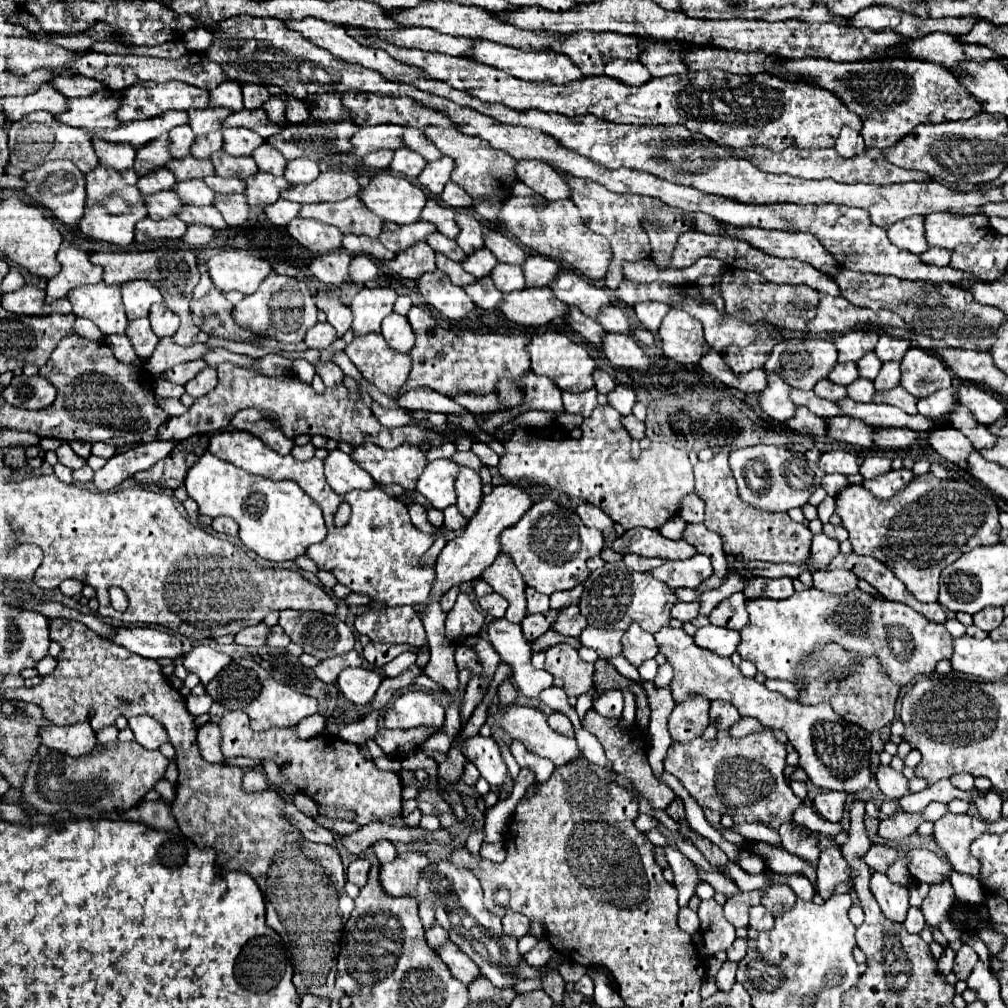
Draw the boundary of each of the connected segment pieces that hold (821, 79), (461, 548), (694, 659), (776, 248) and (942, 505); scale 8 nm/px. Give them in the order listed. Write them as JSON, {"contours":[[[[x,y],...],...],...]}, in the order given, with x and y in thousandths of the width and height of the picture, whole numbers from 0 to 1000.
{"contours":[[[[883,58],[869,62],[825,62],[825,60],[778,60],[774,67],[782,73],[808,77],[806,83],[827,91],[855,121],[859,147],[881,147],[893,141],[911,123],[933,123],[938,119],[964,117],[974,111],[970,99],[946,79],[946,75],[923,62],[905,58]]],[[[514,480],[490,482],[488,490],[480,492],[472,512],[464,518],[460,528],[456,532],[452,532],[450,536],[442,538],[440,546],[437,548],[437,552],[433,556],[431,593],[438,593],[438,589],[442,585],[446,585],[448,581],[456,581],[460,577],[476,573],[478,563],[482,563],[482,560],[488,560],[490,552],[494,552],[494,548],[496,548],[496,540],[494,540],[496,528],[500,524],[512,520],[526,502],[528,502],[528,494],[526,494],[524,486],[520,486],[518,482],[514,482]]],[[[657,623],[649,633],[655,647],[669,663],[665,685],[673,698],[685,690],[696,690],[704,696],[720,694],[734,706],[734,710],[746,710],[762,722],[776,724],[794,748],[794,760],[800,764],[804,774],[817,784],[855,786],[863,776],[863,734],[859,724],[835,714],[827,708],[823,698],[798,700],[790,694],[782,694],[778,688],[764,687],[758,679],[750,677],[750,673],[740,673],[724,653],[712,653],[708,647],[690,641],[688,633],[679,625]]],[[[726,224],[728,226],[728,236],[732,238],[740,238],[746,246],[752,246],[756,250],[760,250],[762,254],[770,254],[770,256],[790,256],[790,258],[796,258],[800,262],[806,262],[808,266],[819,270],[823,274],[823,270],[827,270],[827,266],[833,266],[833,262],[829,262],[827,254],[823,254],[823,250],[819,250],[819,246],[815,246],[815,242],[812,242],[810,234],[804,234],[802,230],[772,230],[772,228],[756,228],[756,226],[732,226],[732,224]]],[[[927,470],[907,472],[907,476],[903,476],[903,480],[895,484],[895,488],[889,488],[885,496],[871,496],[855,480],[843,480],[829,492],[829,510],[835,514],[835,522],[843,528],[847,548],[855,552],[867,552],[877,558],[913,597],[929,597],[935,563],[942,562],[968,542],[990,540],[994,524],[990,518],[990,504],[982,492],[976,492],[960,478],[933,476]]]]}

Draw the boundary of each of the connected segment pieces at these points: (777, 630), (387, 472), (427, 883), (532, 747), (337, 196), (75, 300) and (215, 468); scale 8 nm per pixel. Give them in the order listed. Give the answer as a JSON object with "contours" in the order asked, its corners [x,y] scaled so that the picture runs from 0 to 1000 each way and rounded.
{"contours":[[[[804,583],[788,587],[780,595],[740,595],[740,605],[744,617],[734,625],[736,639],[732,641],[732,649],[736,655],[748,657],[760,673],[782,675],[786,679],[792,679],[796,657],[821,637],[829,637],[853,653],[871,651],[881,671],[893,681],[915,669],[925,669],[933,655],[944,651],[944,631],[935,619],[919,615],[899,599],[869,595],[855,585],[827,591]]],[[[357,440],[347,450],[349,456],[359,460],[375,480],[397,480],[403,486],[413,486],[415,472],[423,464],[423,448],[415,442],[399,440],[391,446],[381,446],[373,440]]],[[[438,853],[435,859],[425,857],[419,865],[413,883],[407,887],[413,895],[425,891],[433,897],[433,913],[444,923],[446,933],[458,940],[476,960],[478,968],[482,968],[490,978],[502,980],[508,978],[512,968],[508,960],[514,958],[514,933],[498,927],[498,913],[484,905],[478,897],[478,879],[474,871],[466,863],[456,863],[444,853]]],[[[508,698],[506,702],[496,702],[496,700],[486,700],[486,706],[488,710],[492,712],[492,716],[498,720],[500,726],[504,726],[510,734],[516,734],[522,744],[538,750],[538,752],[544,752],[550,756],[550,760],[560,760],[563,758],[565,754],[577,750],[573,738],[569,732],[562,732],[554,726],[550,726],[544,718],[542,718],[542,708],[532,702],[524,702],[524,700],[512,700]]],[[[323,169],[317,171],[315,179],[308,183],[294,183],[280,190],[280,196],[296,200],[296,202],[308,202],[308,200],[333,200],[347,194],[353,194],[357,190],[357,183],[349,173]]],[[[103,280],[79,284],[67,290],[71,312],[91,317],[105,333],[121,331],[125,327],[125,310],[117,284],[105,284]]],[[[202,448],[198,456],[187,466],[185,476],[187,492],[196,498],[198,508],[210,514],[228,512],[238,522],[240,540],[268,558],[294,556],[304,550],[304,544],[323,534],[323,520],[317,502],[288,476],[272,478],[254,470],[246,470],[236,462]]]]}

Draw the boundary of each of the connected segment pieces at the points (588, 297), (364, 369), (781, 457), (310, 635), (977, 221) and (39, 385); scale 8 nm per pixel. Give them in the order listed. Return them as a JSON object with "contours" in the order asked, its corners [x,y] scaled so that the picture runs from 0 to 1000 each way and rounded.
{"contours":[[[[560,266],[554,270],[552,278],[546,280],[546,286],[560,302],[575,306],[585,315],[591,315],[595,306],[605,302],[601,286],[583,282],[583,276],[573,270],[562,270]]],[[[379,331],[353,333],[351,339],[345,341],[343,351],[355,369],[387,396],[405,377],[409,365],[407,353],[391,349]]],[[[772,442],[732,444],[724,448],[724,464],[732,478],[734,494],[762,508],[782,508],[790,502],[796,504],[817,472],[817,468],[808,458],[802,458],[796,450]]],[[[280,605],[276,619],[292,639],[306,641],[306,649],[317,655],[351,645],[351,629],[335,611],[319,607],[306,607],[304,611],[294,605]]],[[[921,212],[919,238],[923,244],[946,248],[952,242],[968,242],[982,228],[980,214],[948,214],[948,212]]],[[[14,373],[12,381],[2,389],[4,397],[16,405],[42,407],[56,397],[56,387],[42,373]]]]}

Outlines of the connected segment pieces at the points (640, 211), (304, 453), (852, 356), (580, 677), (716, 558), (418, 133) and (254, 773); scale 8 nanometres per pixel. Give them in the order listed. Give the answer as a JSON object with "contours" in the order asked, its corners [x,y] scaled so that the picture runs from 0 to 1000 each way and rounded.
{"contours":[[[[558,173],[560,177],[562,177],[562,181],[565,183],[565,187],[567,187],[567,200],[573,204],[573,208],[575,208],[575,212],[577,212],[577,216],[581,218],[581,222],[583,222],[583,226],[587,228],[587,230],[591,230],[591,232],[597,232],[597,234],[601,234],[603,238],[605,238],[605,242],[607,242],[607,250],[609,250],[609,256],[607,256],[607,262],[605,262],[605,268],[603,268],[603,272],[601,272],[601,284],[605,286],[605,288],[611,288],[613,284],[615,284],[615,280],[617,280],[617,266],[615,266],[615,262],[617,260],[633,260],[633,258],[639,258],[639,256],[643,256],[645,254],[645,240],[643,240],[643,234],[641,234],[641,230],[637,228],[637,224],[635,224],[635,218],[637,218],[637,214],[641,212],[641,210],[649,210],[649,208],[665,208],[661,202],[657,202],[655,198],[649,198],[649,196],[645,196],[645,194],[635,194],[635,192],[611,192],[611,190],[605,190],[603,187],[599,187],[599,185],[595,185],[595,183],[591,183],[591,181],[585,181],[585,179],[575,179],[575,177],[569,177],[569,175],[562,175],[562,173]]],[[[306,438],[302,442],[292,442],[290,444],[290,452],[296,454],[296,456],[308,456],[312,452],[312,448],[313,448],[313,444],[312,444],[310,438]]],[[[843,327],[839,331],[833,331],[827,337],[827,343],[831,347],[831,359],[851,359],[857,351],[867,347],[869,339],[869,327]]],[[[554,639],[542,645],[542,665],[560,675],[563,690],[575,690],[589,681],[589,659],[579,657],[565,639]]],[[[681,520],[677,534],[683,536],[683,540],[689,542],[692,549],[704,553],[708,562],[708,571],[718,573],[722,569],[720,550],[716,546],[716,536],[712,530],[704,528],[698,520]]],[[[403,127],[403,133],[401,133],[401,145],[403,147],[409,147],[411,151],[419,153],[425,161],[429,159],[435,159],[438,157],[440,153],[423,137],[423,133],[419,129],[411,129],[411,127]]],[[[244,764],[242,772],[240,772],[240,782],[244,786],[264,784],[266,782],[266,774],[264,774],[264,770],[262,770],[260,764]]]]}

